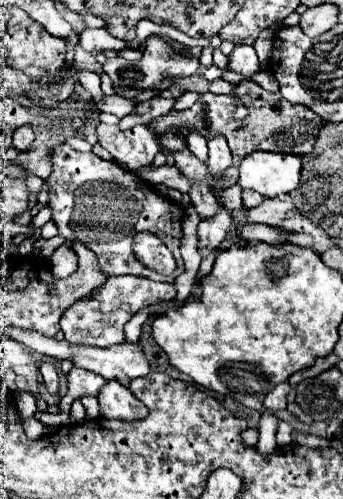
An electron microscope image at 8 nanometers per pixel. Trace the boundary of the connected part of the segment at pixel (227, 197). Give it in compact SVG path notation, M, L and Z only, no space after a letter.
M233 185L227 191L223 191L221 201L227 209L233 211L235 217L243 217L247 213L247 207L243 205L243 199L241 199L241 187L239 185Z

